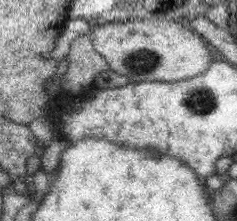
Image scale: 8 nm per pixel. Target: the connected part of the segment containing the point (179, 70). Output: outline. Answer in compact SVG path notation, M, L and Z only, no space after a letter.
M126 21L104 24L89 33L90 43L98 55L102 55L108 63L108 69L120 76L125 76L132 83L144 81L178 82L184 79L194 78L208 70L212 56L204 48L204 42L200 40L201 35L190 28L186 30L184 25L176 21Z

